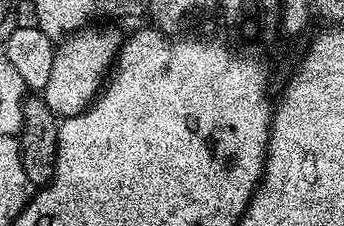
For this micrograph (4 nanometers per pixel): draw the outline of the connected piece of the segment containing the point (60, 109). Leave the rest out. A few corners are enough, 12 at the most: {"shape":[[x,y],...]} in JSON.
{"shape":[[91,25],[57,44],[44,92],[55,116],[101,92],[124,35]]}

